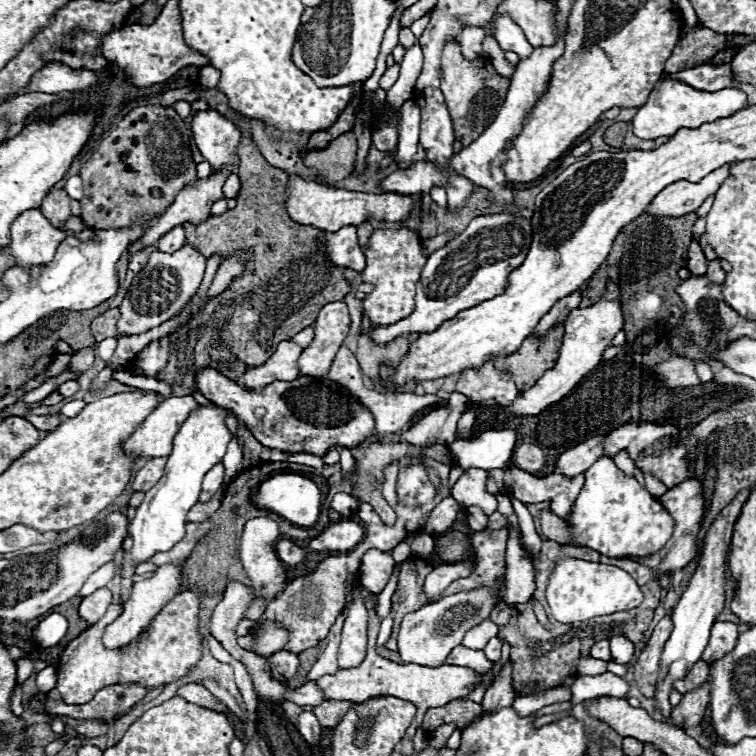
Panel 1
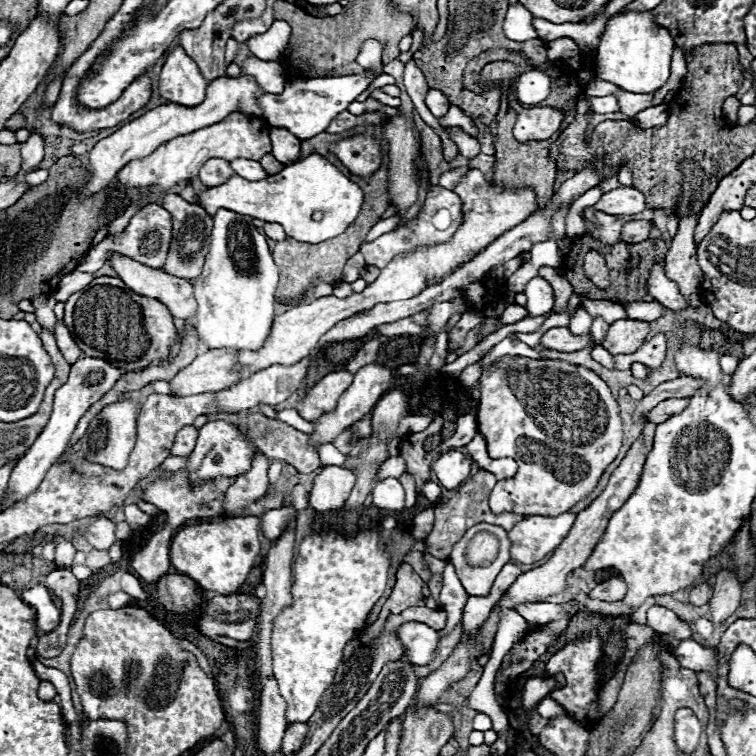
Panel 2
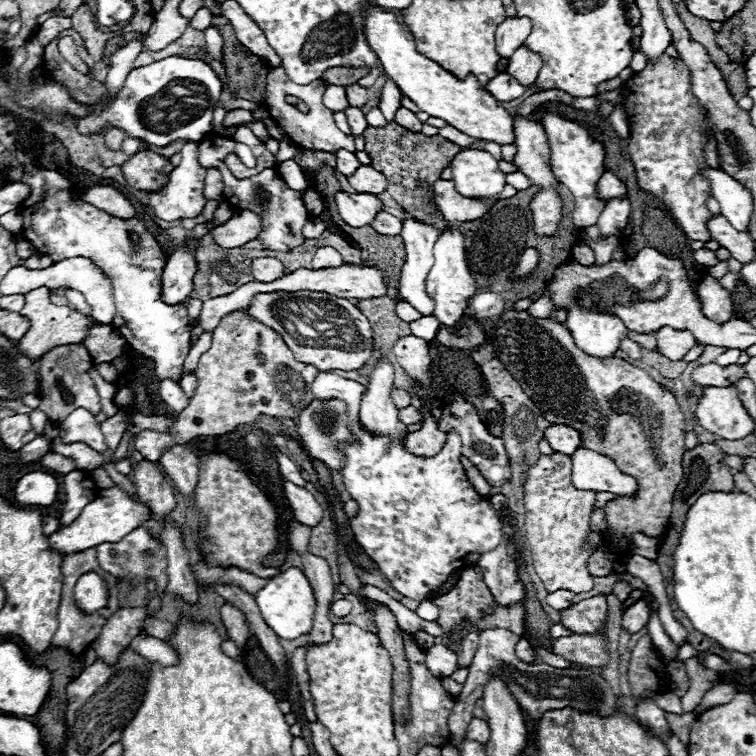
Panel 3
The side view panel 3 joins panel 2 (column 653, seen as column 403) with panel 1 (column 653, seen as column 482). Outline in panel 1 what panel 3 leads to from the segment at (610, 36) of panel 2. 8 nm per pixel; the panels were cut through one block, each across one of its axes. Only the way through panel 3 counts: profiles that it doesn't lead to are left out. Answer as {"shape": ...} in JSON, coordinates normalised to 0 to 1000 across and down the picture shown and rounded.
{"shape":[[[873,106],[857,127],[857,135],[844,143],[836,159],[836,175],[849,185],[868,185],[873,180],[892,180],[899,169],[926,169],[944,159],[960,156],[989,140],[987,122],[979,116],[955,116],[950,122],[929,122],[894,106]]]}

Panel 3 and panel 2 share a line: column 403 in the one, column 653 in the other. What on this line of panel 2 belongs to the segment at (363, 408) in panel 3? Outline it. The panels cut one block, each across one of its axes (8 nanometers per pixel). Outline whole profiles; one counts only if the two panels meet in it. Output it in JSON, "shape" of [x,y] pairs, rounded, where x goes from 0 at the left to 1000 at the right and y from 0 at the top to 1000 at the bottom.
{"shape":[[[854,558],[854,561],[852,561],[852,569],[849,569],[847,579],[833,590],[833,595],[831,595],[831,601],[825,603],[825,608],[820,611],[820,616],[810,624],[807,638],[804,638],[804,643],[799,646],[799,651],[796,651],[775,675],[765,677],[759,696],[754,698],[754,704],[751,704],[751,709],[743,714],[743,720],[730,730],[730,738],[728,738],[720,749],[688,759],[688,762],[683,765],[683,770],[675,772],[672,783],[661,791],[661,802],[683,804],[685,796],[714,796],[714,794],[722,794],[725,788],[738,786],[738,783],[746,780],[746,775],[749,775],[749,759],[757,757],[759,751],[770,749],[770,746],[778,741],[778,735],[783,733],[786,722],[794,717],[796,706],[802,704],[802,696],[804,696],[807,683],[810,683],[810,680],[833,659],[833,653],[841,648],[841,643],[844,643],[844,638],[847,638],[847,630],[849,630],[849,622],[852,622],[852,614],[854,614],[854,601],[857,601],[860,593],[862,593],[865,569],[868,569],[868,561],[862,561],[862,558]]]}

